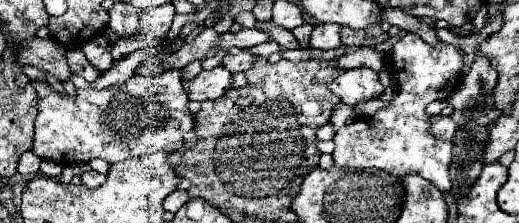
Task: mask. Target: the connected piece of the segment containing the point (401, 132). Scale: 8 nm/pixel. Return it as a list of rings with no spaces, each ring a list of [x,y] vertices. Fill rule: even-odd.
[[[417,35],[401,37],[391,49],[389,59],[398,81],[397,95],[385,109],[379,109],[367,117],[341,127],[335,137],[333,161],[337,169],[381,169],[391,175],[419,173],[429,179],[443,193],[451,191],[451,161],[453,143],[435,139],[431,133],[431,115],[425,107],[435,99],[445,99],[461,79],[463,57],[453,45],[429,47]]]

